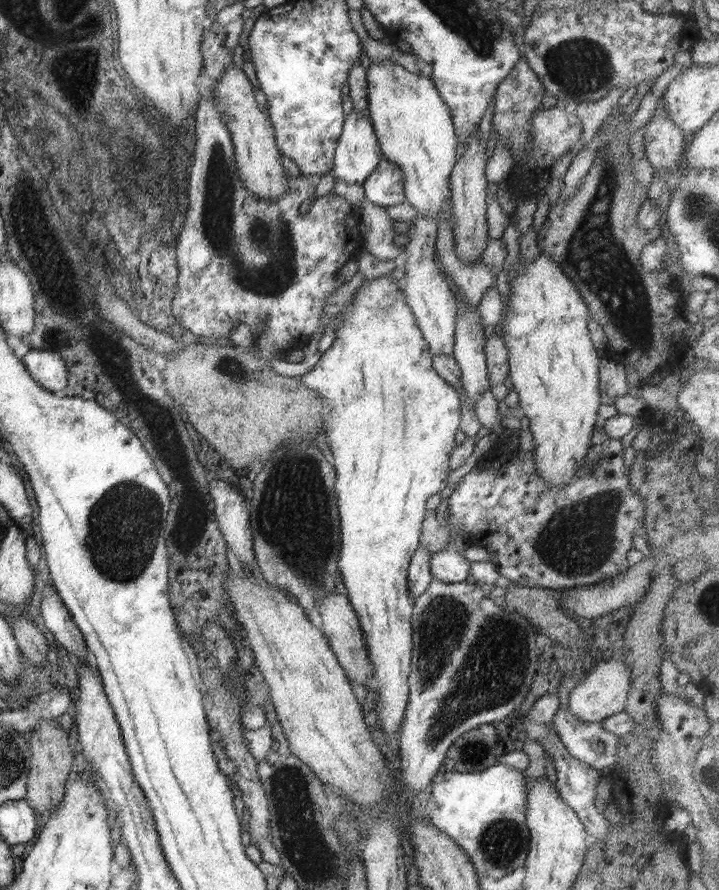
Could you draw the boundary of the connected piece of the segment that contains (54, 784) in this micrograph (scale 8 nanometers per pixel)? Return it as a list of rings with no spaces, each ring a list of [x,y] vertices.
[[[42,719],[27,737],[27,744],[34,754],[26,783],[25,800],[34,813],[50,816],[50,813],[54,813],[54,809],[64,801],[65,784],[73,772],[73,754],[68,745],[69,735],[61,728],[58,720]]]

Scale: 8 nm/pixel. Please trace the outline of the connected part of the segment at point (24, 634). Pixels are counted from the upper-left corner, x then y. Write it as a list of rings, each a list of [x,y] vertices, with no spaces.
[[[21,615],[12,619],[14,622],[13,633],[21,649],[21,655],[36,667],[42,667],[46,663],[46,653],[49,646],[42,631],[33,623],[30,618]]]

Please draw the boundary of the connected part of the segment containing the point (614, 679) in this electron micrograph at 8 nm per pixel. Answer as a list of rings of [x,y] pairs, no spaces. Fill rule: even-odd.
[[[622,658],[618,662],[604,661],[602,664],[598,664],[592,672],[584,674],[580,684],[577,684],[570,692],[568,696],[570,714],[574,714],[582,722],[601,724],[605,718],[623,712],[628,699],[628,691],[630,691],[630,677],[632,677],[632,672],[624,664]]]

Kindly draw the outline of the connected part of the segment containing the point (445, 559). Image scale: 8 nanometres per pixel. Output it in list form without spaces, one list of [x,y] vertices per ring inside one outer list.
[[[444,549],[432,553],[431,574],[438,580],[459,583],[470,580],[470,561],[456,551]]]

